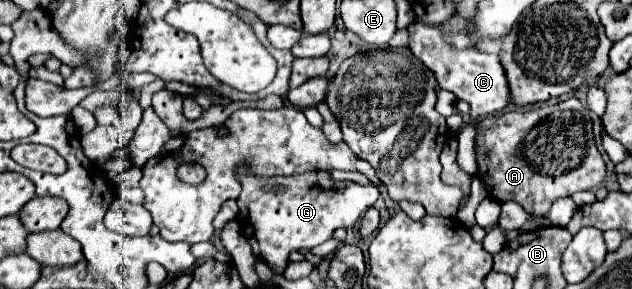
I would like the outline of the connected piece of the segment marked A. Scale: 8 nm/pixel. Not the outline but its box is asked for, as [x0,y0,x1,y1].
[475,99,605,215]

